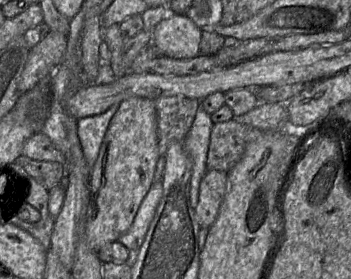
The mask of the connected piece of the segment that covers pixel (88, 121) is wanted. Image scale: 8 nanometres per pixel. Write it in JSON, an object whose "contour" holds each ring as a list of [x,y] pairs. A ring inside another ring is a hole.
{"contour":[[[113,104],[101,114],[77,119],[77,134],[90,173],[98,157],[110,121],[118,107],[119,104]]]}

